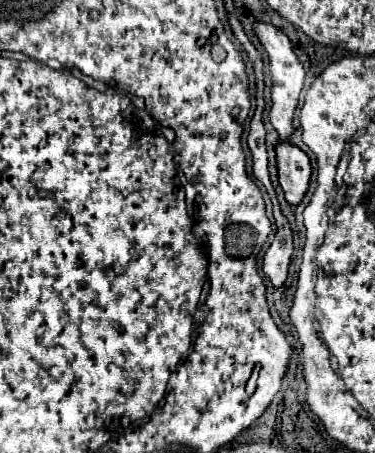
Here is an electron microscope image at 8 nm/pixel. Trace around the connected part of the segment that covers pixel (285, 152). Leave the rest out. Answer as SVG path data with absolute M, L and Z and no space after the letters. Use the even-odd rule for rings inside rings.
M279 142L275 146L275 154L277 154L279 184L285 192L285 198L289 204L299 204L303 194L307 192L307 184L311 178L309 156L291 142Z

